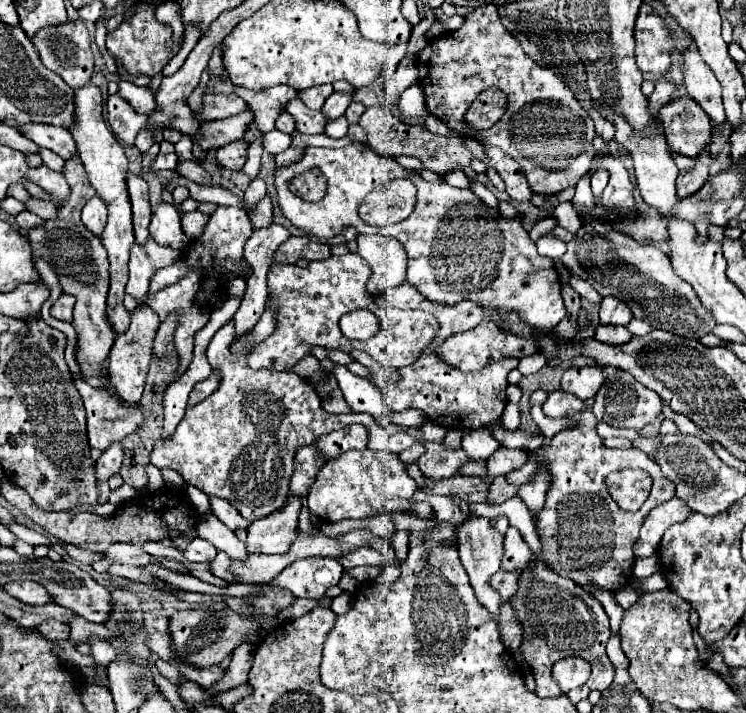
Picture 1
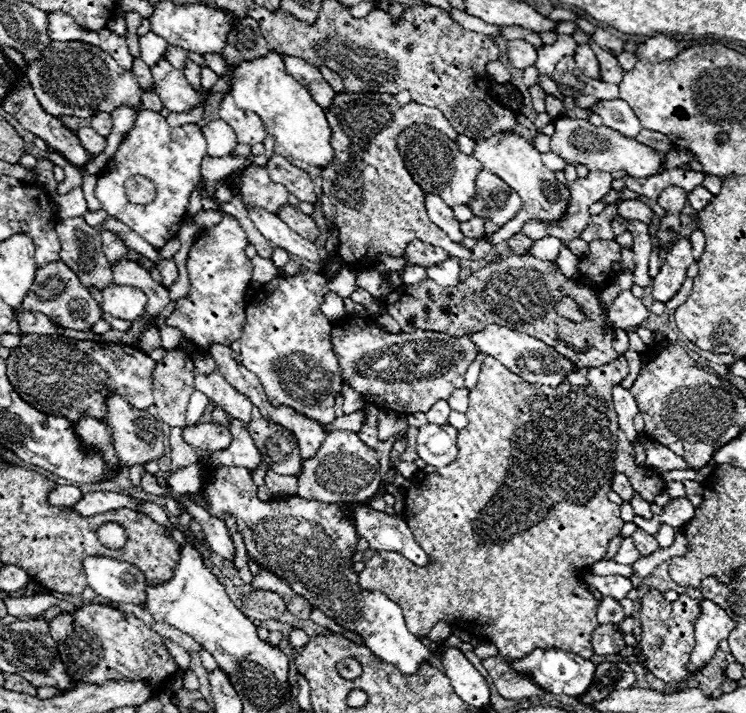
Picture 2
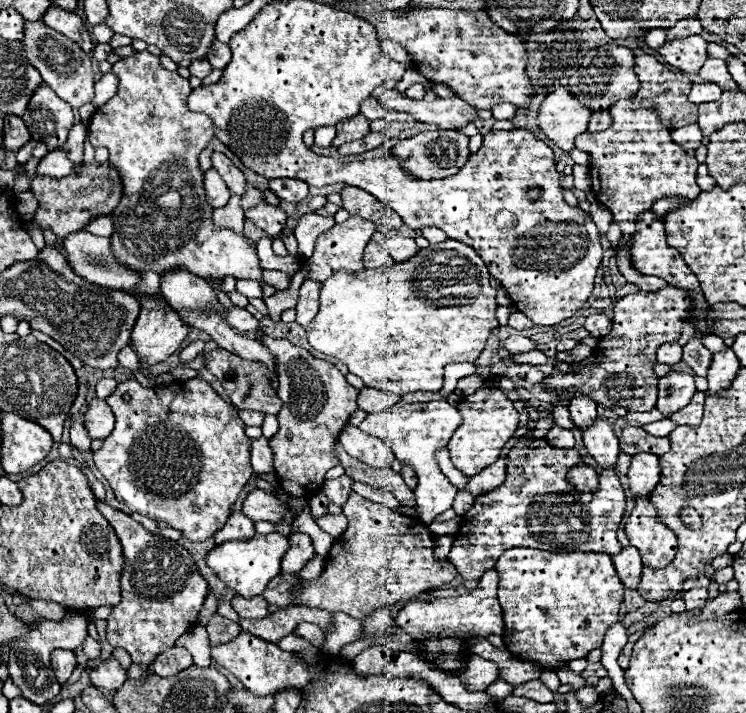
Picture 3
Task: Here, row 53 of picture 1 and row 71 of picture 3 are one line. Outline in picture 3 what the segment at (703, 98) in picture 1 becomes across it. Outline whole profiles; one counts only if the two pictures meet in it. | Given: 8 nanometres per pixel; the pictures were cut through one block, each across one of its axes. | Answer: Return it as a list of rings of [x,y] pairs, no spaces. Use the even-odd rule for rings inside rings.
[[[698,34],[664,42],[664,46],[660,48],[660,54],[670,66],[680,68],[682,72],[688,72],[688,74],[698,74],[704,60],[708,58],[706,40],[702,40]]]

